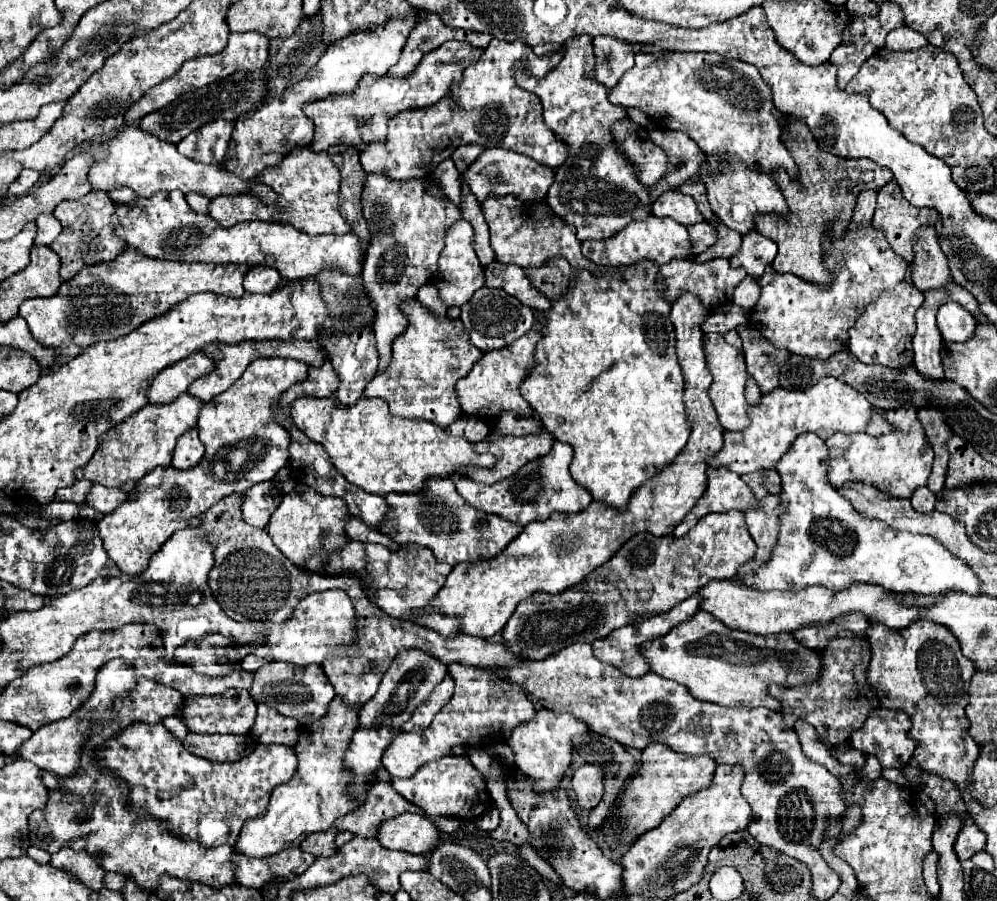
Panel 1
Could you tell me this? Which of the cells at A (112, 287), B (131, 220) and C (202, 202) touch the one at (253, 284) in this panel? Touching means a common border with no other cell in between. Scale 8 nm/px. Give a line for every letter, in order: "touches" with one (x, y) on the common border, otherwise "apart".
A: touches (244, 277)
B: touches (272, 268)
C: apart

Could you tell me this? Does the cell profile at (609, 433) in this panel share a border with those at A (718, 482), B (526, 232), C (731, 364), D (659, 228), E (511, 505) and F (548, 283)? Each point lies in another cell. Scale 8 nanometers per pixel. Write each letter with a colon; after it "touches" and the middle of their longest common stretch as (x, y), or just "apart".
A: apart
B: touches (588, 270)
C: apart
D: touches (643, 260)
E: touches (570, 471)
F: touches (568, 287)

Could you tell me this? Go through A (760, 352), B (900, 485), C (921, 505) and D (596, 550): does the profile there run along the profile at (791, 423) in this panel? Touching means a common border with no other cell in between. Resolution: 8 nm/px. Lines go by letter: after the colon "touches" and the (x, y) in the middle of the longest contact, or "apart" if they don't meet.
A: touches (771, 390)
B: touches (845, 433)
C: apart
D: touches (717, 450)

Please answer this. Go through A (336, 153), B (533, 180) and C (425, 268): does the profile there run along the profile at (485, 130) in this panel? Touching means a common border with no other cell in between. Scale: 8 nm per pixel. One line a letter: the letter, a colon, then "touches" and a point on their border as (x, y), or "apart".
A: touches (361, 164)
B: touches (522, 154)
C: touches (391, 178)

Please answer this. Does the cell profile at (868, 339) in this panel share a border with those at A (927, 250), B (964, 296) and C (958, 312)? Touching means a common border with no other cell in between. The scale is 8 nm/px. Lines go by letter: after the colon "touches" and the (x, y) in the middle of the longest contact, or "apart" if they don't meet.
A: touches (916, 287)
B: touches (915, 327)
C: apart

